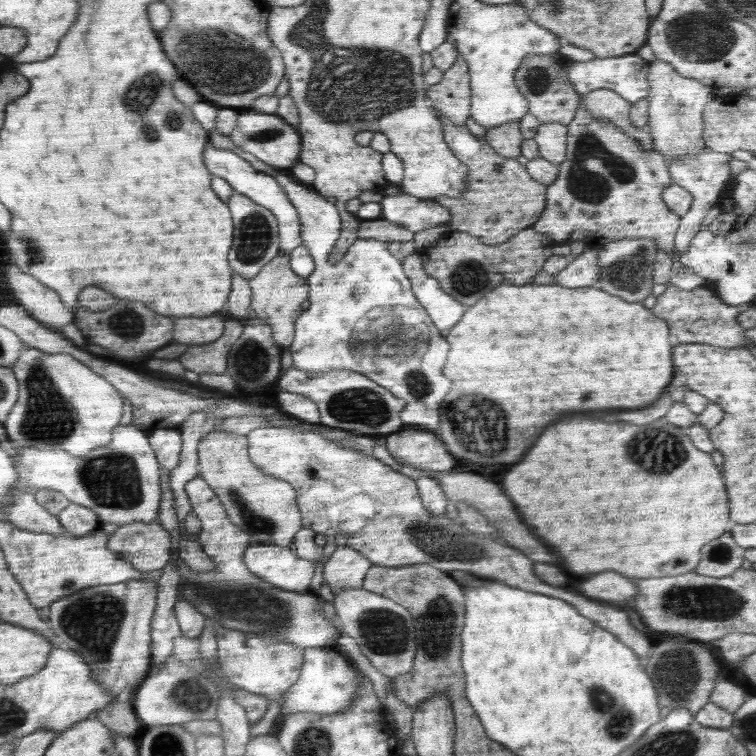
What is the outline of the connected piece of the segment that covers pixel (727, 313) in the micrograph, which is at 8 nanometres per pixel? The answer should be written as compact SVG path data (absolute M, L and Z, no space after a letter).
M670 283L662 294L656 297L651 309L654 316L662 318L670 326L670 344L698 343L711 344L722 348L749 348L745 330L737 323L739 312L735 306L726 304L716 293L700 286L690 290L680 290Z

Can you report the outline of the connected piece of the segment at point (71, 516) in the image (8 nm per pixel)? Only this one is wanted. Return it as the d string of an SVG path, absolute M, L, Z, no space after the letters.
M70 502L59 514L59 521L63 528L73 537L82 537L98 530L102 520L92 509L82 504Z

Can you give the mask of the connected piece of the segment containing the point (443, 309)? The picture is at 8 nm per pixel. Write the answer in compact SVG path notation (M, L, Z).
M420 252L409 254L401 260L401 263L403 271L411 282L412 292L425 308L433 325L439 331L450 330L468 308L454 300L452 295L446 294L440 288L439 282L428 276Z

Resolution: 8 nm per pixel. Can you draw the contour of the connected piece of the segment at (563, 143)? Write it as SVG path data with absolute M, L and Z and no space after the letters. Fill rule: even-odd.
M541 123L533 138L538 145L539 156L559 165L567 151L567 125Z

